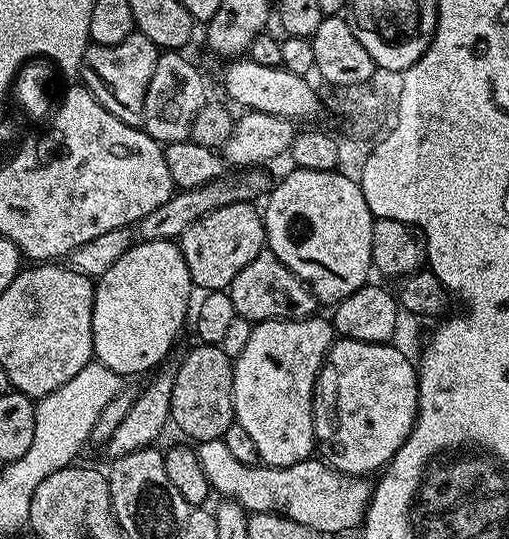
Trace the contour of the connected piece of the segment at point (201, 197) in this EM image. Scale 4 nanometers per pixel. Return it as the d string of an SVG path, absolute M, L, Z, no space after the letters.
M239 169L234 173L224 174L222 179L209 181L197 189L176 190L175 194L169 197L169 201L165 201L165 205L153 209L153 213L149 213L149 217L145 217L137 224L138 238L145 243L165 241L166 239L175 241L185 233L185 229L189 229L189 225L193 225L193 221L205 217L205 213L209 213L213 209L221 209L225 205L234 203L250 203L258 200L258 195L266 196L273 186L273 179L270 179L263 171L266 170Z

